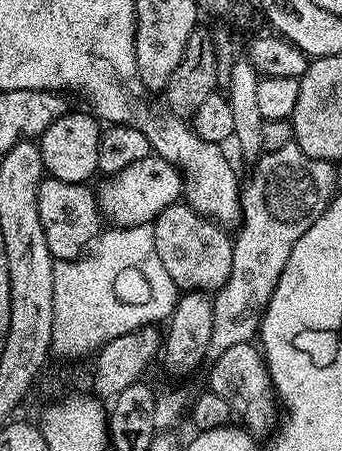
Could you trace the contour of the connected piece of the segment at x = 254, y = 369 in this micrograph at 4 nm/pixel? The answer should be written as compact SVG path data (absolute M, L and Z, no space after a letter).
M241 341L228 347L228 351L217 354L213 360L214 366L210 369L209 392L220 395L220 399L225 399L231 414L251 434L266 433L270 428L273 430L275 428L276 394L270 375L266 371L266 361L262 358L259 346L249 341Z

